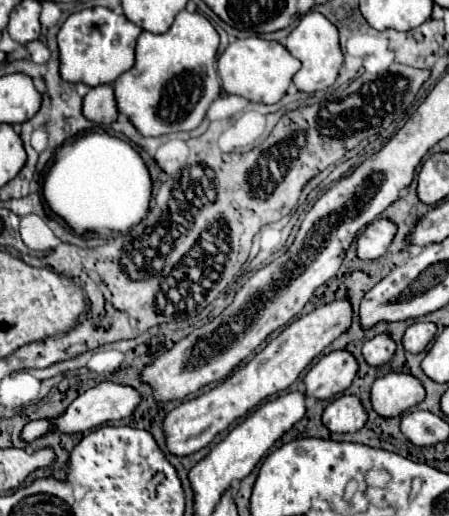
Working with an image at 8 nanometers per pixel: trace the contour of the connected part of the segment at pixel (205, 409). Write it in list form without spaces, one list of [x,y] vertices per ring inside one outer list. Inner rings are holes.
[[[347,298],[337,300],[333,304],[325,304],[289,324],[275,340],[271,340],[259,354],[255,354],[243,368],[233,372],[225,382],[205,392],[203,396],[183,402],[175,410],[167,414],[163,420],[163,428],[167,434],[169,450],[177,456],[193,454],[207,446],[219,432],[223,432],[231,422],[245,416],[267,396],[273,396],[285,388],[289,388],[299,374],[307,368],[307,364],[327,348],[341,332],[345,332],[351,324],[351,302]]]

